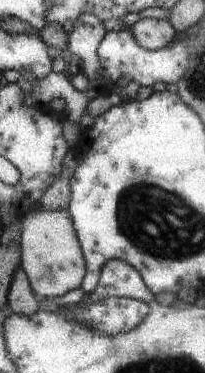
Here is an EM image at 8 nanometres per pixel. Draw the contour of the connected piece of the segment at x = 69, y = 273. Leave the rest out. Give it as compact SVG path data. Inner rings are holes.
M68 210L36 212L22 218L20 264L28 276L32 291L46 298L58 298L81 288L87 277L87 263Z

